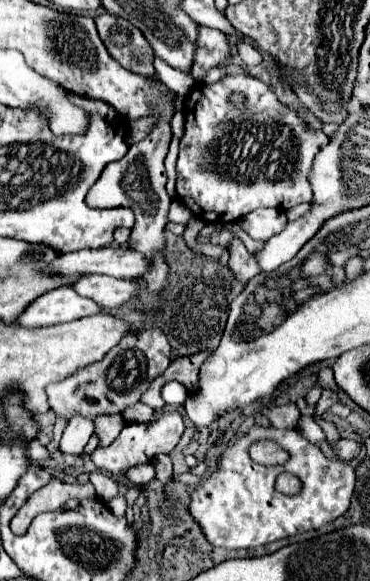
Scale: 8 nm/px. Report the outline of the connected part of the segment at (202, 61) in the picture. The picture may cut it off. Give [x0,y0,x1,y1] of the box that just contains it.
[190,25,230,81]

